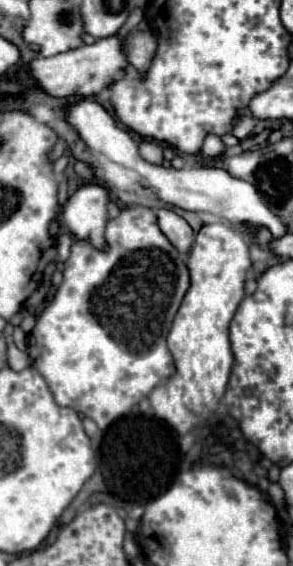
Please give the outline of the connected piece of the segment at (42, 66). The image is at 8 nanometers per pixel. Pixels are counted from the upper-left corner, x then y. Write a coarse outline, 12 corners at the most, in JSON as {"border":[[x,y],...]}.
{"border":[[121,36],[29,62],[53,98],[91,98],[127,66]]}

